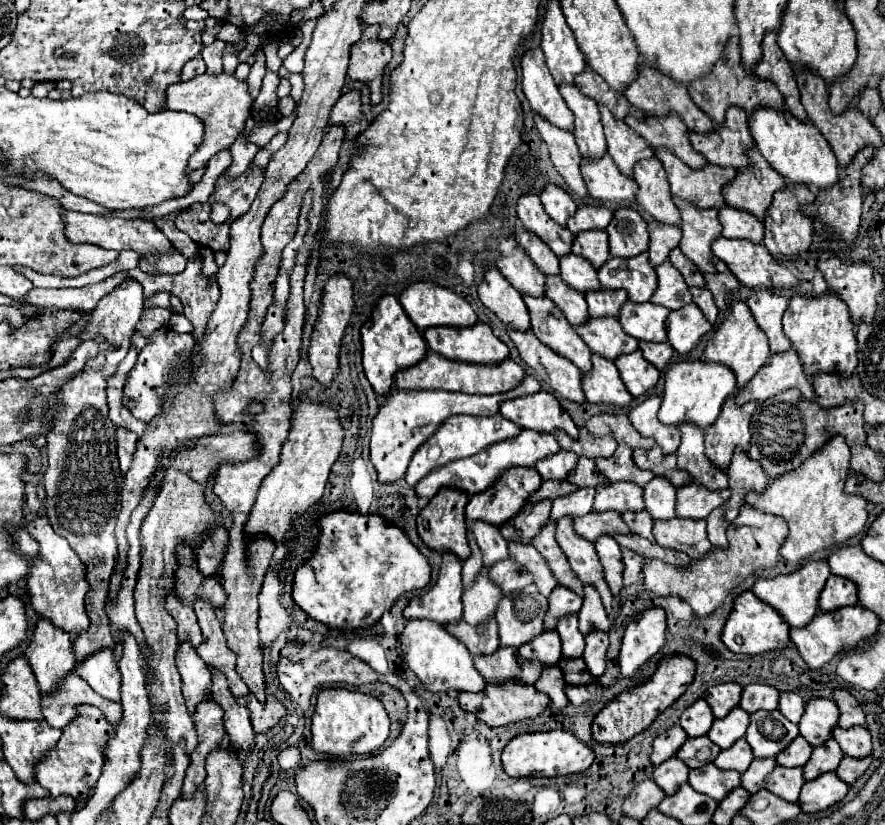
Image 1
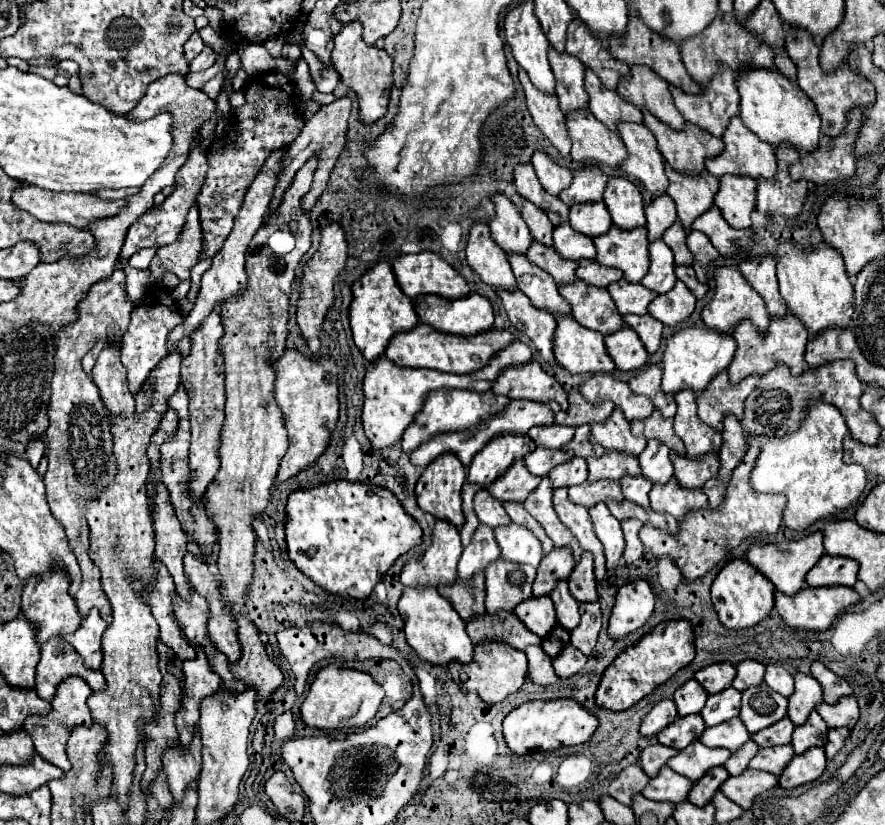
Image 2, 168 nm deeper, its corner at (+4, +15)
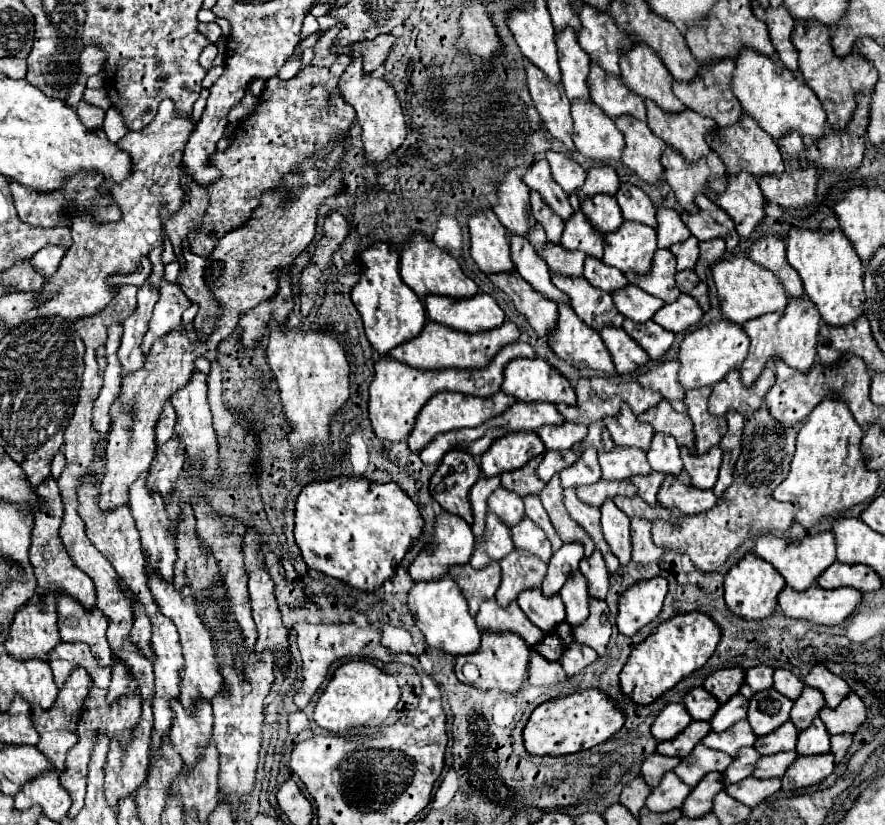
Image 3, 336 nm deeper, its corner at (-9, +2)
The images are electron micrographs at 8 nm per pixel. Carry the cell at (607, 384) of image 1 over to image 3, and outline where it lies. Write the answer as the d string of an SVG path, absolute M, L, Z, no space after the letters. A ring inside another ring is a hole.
M559 304L557 324L547 340L555 354L575 368L589 368L607 376L617 374L599 332L593 332L569 304Z

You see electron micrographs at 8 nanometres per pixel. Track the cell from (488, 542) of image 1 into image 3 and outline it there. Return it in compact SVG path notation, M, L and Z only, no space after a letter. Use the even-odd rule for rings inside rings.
M499 486L487 500L491 512L495 512L503 522L507 522L509 526L515 526L523 516L525 516L525 508L523 508L523 500L519 494L513 494L509 490L505 490L503 486Z

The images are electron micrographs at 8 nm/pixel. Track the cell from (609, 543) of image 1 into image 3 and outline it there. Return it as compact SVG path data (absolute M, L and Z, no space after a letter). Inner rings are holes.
M605 500L601 506L601 528L607 544L611 546L611 552L619 558L621 566L629 564L631 560L629 518L611 500Z

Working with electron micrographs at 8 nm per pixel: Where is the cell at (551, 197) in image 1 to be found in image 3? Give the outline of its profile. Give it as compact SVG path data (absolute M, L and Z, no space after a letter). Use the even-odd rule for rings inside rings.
M547 152L547 162L551 166L551 172L553 172L553 178L559 182L559 186L571 194L575 190L579 190L585 182L585 170L575 162L571 160L569 156L565 154L557 154L557 152Z

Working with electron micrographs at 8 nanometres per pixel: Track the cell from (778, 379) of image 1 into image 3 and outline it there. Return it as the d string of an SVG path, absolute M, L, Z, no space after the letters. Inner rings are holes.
M789 298L783 312L763 314L761 318L753 318L743 324L743 330L751 338L749 354L745 362L741 364L741 380L745 386L751 386L753 380L761 374L761 368L771 356L781 356L783 362L787 362L791 368L797 368L801 372L807 372L813 366L815 360L815 346L817 346L817 334L821 328L821 314L817 314L817 308L809 298Z

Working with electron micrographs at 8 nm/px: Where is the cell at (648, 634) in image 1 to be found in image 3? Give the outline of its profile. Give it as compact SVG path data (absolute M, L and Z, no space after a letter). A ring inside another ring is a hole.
M655 576L649 580L639 580L629 586L619 596L619 614L617 628L625 636L633 636L639 628L649 624L663 606L667 594L667 580L663 576Z

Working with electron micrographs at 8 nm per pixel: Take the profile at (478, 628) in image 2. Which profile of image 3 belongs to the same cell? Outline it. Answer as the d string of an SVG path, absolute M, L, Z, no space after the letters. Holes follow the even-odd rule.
M487 600L481 604L481 610L475 620L479 630L515 632L527 642L527 646L535 646L543 640L543 632L529 622L529 618L521 612L517 600L507 606L499 606L495 600Z

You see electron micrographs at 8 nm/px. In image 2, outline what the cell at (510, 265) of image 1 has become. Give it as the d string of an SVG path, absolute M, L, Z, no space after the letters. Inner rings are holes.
M496 195L492 201L496 205L496 219L490 221L492 239L504 249L506 255L526 255L532 245L532 235L520 217L520 211L506 195Z

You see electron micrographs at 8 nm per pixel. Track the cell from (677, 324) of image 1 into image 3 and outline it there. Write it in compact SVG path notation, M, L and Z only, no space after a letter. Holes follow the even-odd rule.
M681 294L675 302L665 304L661 310L657 310L653 316L653 322L657 322L669 332L683 332L695 326L701 320L701 316L703 316L703 310L699 308L699 304L691 296Z

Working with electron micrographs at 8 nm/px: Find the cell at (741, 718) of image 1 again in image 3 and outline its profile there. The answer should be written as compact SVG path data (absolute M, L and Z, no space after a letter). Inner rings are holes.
M735 694L733 698L729 698L725 704L721 704L717 708L717 712L709 720L709 724L715 732L727 730L729 726L733 726L733 722L747 718L747 708L749 708L749 700L743 694Z

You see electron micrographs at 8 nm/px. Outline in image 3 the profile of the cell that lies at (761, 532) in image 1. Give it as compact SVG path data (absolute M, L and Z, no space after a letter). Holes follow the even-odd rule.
M763 404L761 410L755 410L755 414L745 420L741 454L735 462L733 484L719 498L717 506L693 516L681 514L677 524L655 520L653 542L667 550L689 554L699 570L713 572L737 546L741 546L749 538L749 534L755 536L765 532L789 530L797 514L797 502L777 502L771 494L789 474L789 464L795 454L795 438L797 430L793 426L783 428Z

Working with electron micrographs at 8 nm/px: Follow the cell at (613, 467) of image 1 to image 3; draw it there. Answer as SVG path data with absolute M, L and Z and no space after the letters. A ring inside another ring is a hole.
M623 402L615 418L605 418L605 426L611 432L611 438L617 446L637 446L649 450L655 430L649 424L641 424L631 408ZM609 422L609 424L607 424Z

